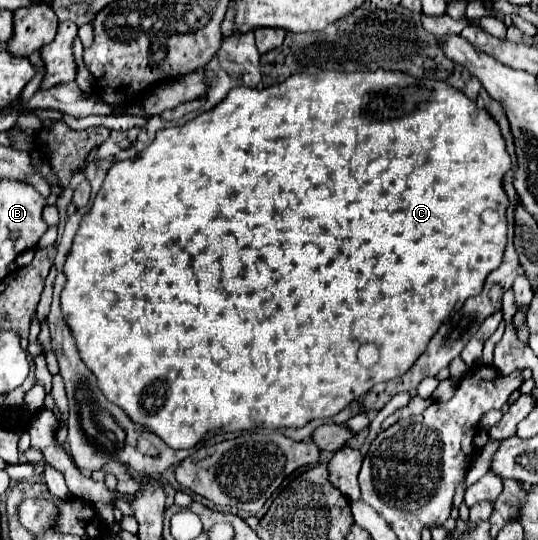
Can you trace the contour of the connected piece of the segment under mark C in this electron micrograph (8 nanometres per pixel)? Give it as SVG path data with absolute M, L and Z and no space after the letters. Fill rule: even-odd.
M323 69L323 73L317 73L317 75L299 73L295 77L289 77L287 81L281 81L281 83L275 83L275 85L263 87L263 89L235 87L215 109L197 115L195 119L187 121L181 127L171 127L171 129L159 131L155 141L143 153L135 159L117 161L109 167L103 187L99 189L89 213L81 219L79 229L77 229L75 239L73 239L73 247L71 247L67 261L63 265L63 273L67 277L67 283L61 291L61 313L63 313L67 327L73 333L79 357L83 359L87 369L97 377L97 385L99 385L101 393L105 395L105 399L119 405L133 423L143 425L151 433L159 435L171 449L193 449L199 441L205 441L205 439L219 435L219 433L249 431L255 427L265 427L265 429L303 427L311 419L317 419L317 417L333 417L335 413L345 409L349 403L353 403L355 399L365 395L373 385L377 385L381 381L389 381L393 377L401 377L413 365L413 361L419 357L419 353L423 353L423 349L427 349L427 341L437 333L439 325L447 317L450 317L451 313L461 309L469 297L475 297L481 293L485 277L493 269L497 269L501 259L503 259L503 249L507 243L505 209L507 209L509 201L507 201L507 195L501 187L501 179L511 167L511 157L505 151L505 141L503 141L499 127L493 121L493 117L485 109L477 109L475 101L471 101L463 93L443 85L441 81L433 81L433 79L417 81L417 79L407 77L403 73L387 73L383 69L371 71L371 73L339 73L339 71ZM363 343L375 343L381 349L381 359L373 367L363 367L357 361L357 349Z

